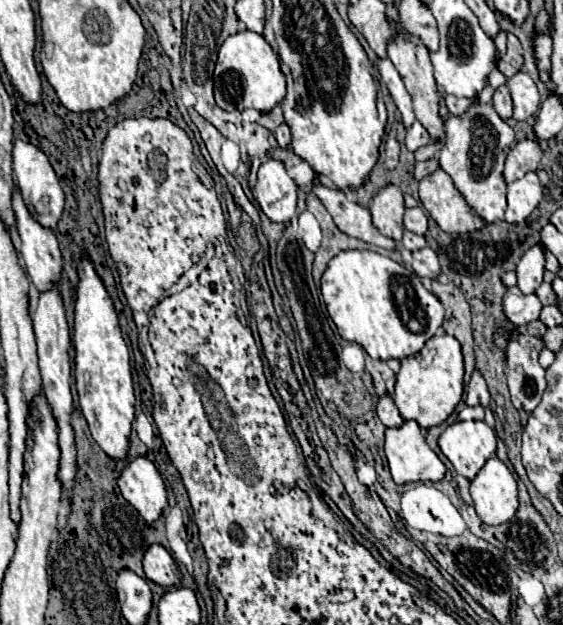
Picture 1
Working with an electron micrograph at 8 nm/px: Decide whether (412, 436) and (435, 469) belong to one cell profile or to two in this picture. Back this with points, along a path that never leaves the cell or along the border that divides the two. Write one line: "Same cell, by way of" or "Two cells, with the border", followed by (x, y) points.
Same cell, by way of (424, 453)

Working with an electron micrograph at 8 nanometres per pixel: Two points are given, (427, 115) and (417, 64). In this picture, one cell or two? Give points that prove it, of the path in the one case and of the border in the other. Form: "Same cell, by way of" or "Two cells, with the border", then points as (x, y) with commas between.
Same cell, by way of (417, 90)

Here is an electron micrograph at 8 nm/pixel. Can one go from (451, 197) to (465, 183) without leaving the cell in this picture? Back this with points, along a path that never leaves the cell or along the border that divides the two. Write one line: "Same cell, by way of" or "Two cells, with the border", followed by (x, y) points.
Two cells, with the border (441, 168), (452, 177), (456, 189), (464, 195), (464, 199), (466, 199), (468, 205), (471, 205), (476, 215), (483, 217), (489, 224)

